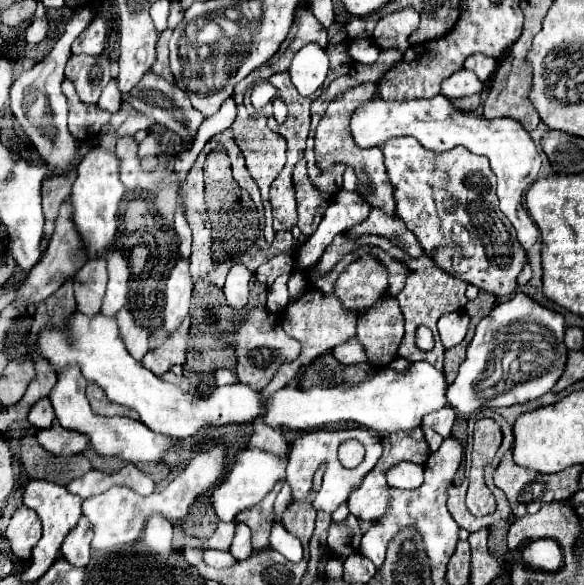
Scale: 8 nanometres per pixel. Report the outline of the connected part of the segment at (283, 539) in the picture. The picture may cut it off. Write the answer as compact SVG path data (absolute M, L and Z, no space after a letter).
M276 523L270 533L270 549L282 553L292 563L302 561L302 543L292 533L288 533L280 523Z

